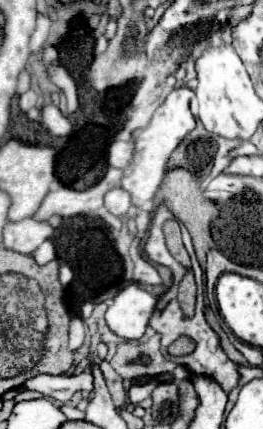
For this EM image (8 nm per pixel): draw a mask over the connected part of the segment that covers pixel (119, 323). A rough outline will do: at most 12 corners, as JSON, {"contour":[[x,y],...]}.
{"contour":[[126,286],[106,310],[108,328],[140,340],[156,298]]}

